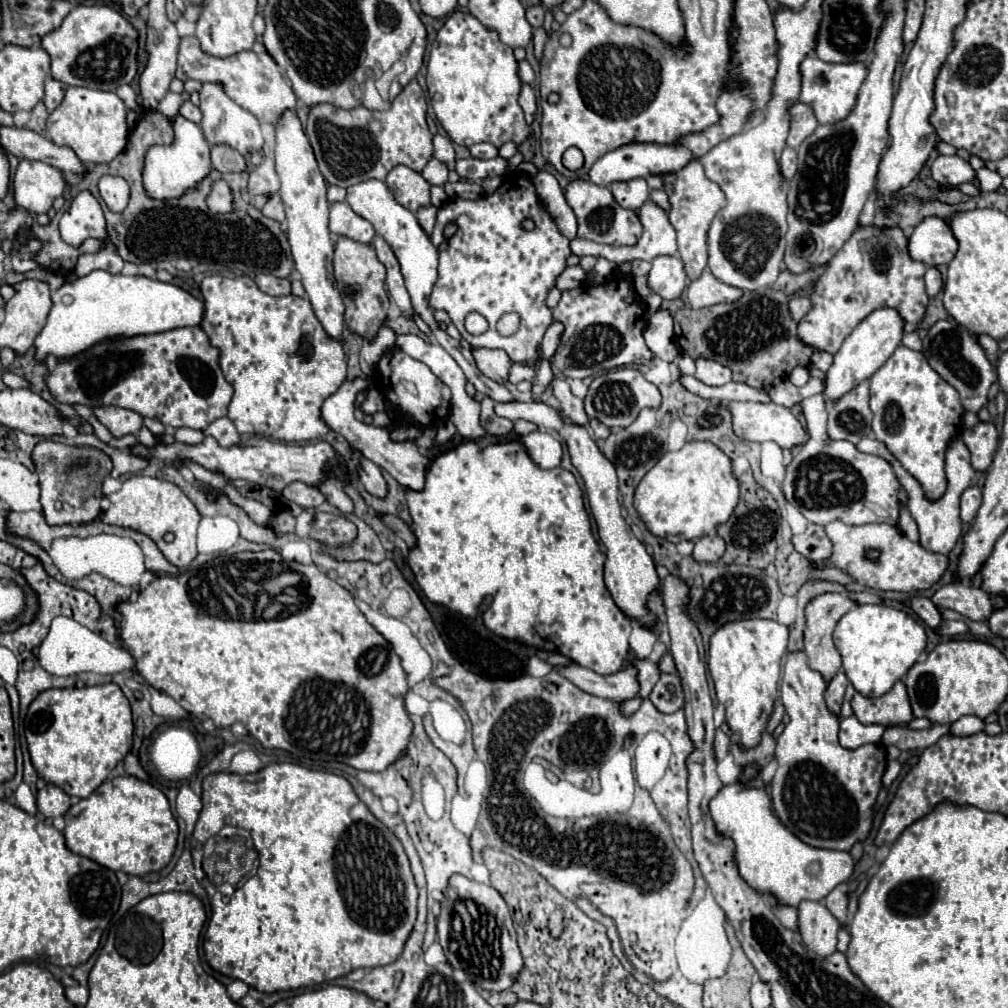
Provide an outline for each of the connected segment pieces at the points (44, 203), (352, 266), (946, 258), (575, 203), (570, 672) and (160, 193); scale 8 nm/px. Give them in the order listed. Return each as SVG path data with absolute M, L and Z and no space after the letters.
M20 160L12 188L16 206L28 210L30 214L42 214L52 208L52 202L58 196L62 196L66 178L50 164Z
M340 238L334 250L334 276L338 280L338 288L346 304L346 322L350 330L354 330L358 336L366 340L374 340L390 308L390 298L384 286L386 282L384 264L376 258L376 252L372 250L370 244L362 244L350 238Z
M924 218L908 238L910 258L930 266L948 264L958 250L958 242L942 218Z
M572 180L566 190L564 190L564 198L566 202L572 206L574 214L576 214L576 220L578 220L578 236L584 238L584 240L592 240L592 242L600 242L600 244L608 244L608 246L634 246L638 240L640 240L640 234L642 234L642 224L640 224L640 218L634 210L624 210L614 198L612 198L612 192L604 186L598 186L590 180Z
M570 664L566 668L556 668L564 678L568 678L572 684L582 688L588 694L614 700L614 702L624 702L630 698L638 696L638 682L636 682L636 666L628 664L622 670L602 676L596 674L588 668L582 668L578 664Z
M176 114L172 118L172 126L176 132L174 144L172 146L152 146L146 154L146 164L144 164L144 174L142 174L144 188L146 188L148 196L152 196L156 200L182 196L188 188L194 188L210 172L210 146L200 130L200 126L186 120L180 114Z

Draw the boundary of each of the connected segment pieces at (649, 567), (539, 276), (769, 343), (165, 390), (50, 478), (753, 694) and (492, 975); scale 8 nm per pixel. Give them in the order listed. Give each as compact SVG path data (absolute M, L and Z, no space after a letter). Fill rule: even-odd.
M498 402L496 404L496 414L510 418L510 420L518 420L524 418L528 422L534 422L538 426L544 426L548 432L558 432L560 440L566 442L568 450L570 450L570 458L574 468L580 472L584 486L586 486L586 494L588 494L588 502L590 502L590 510L592 516L598 524L598 536L600 542L606 548L606 564L604 564L604 580L606 586L614 598L614 602L618 604L618 608L630 616L636 618L638 622L642 622L646 628L650 628L656 622L654 614L648 614L648 608L644 606L648 594L652 590L656 590L658 584L658 574L654 568L654 560L652 556L646 552L644 544L632 534L630 526L626 524L626 520L622 518L620 510L620 494L618 494L618 478L616 478L616 470L612 466L612 462L608 462L608 458L604 458L604 454L598 450L596 442L590 438L590 430L586 426L576 426L576 424L568 424L560 410L556 410L550 404L544 402Z
M508 176L502 186L492 196L480 196L476 202L466 200L450 200L446 206L438 210L432 244L438 248L444 242L444 226L456 222L458 232L448 240L448 248L440 250L440 264L438 264L438 282L434 284L434 292L430 296L430 306L438 310L446 310L450 320L460 330L462 338L466 338L474 348L502 348L514 362L536 362L540 340L546 328L552 324L552 310L546 306L546 296L556 282L556 276L566 268L566 258L570 256L570 240L560 234L552 216L546 212L542 202L538 200L534 186L530 180L522 180L520 176ZM524 218L532 218L536 228L532 232L522 228ZM470 312L480 312L488 320L488 330L480 336L472 336L464 330L464 318ZM504 312L518 312L522 318L520 330L508 338L496 332L496 322Z
M780 290L744 292L736 304L714 304L710 308L682 308L674 314L674 342L692 360L704 356L732 370L734 382L746 382L758 390L772 386L776 378L788 376L796 366L808 366L814 348L800 342L796 322L788 310L788 296Z
M200 326L192 328L98 342L72 358L60 360L44 382L62 404L84 404L88 408L112 404L156 418L164 426L204 430L216 418L226 416L234 390L220 370L220 350L210 344ZM192 328L198 328L198 334Z
M42 440L34 446L32 460L42 490L42 514L48 524L86 524L100 516L100 500L104 496L100 488L112 470L112 462L102 450Z
M740 620L722 626L710 640L708 670L714 680L716 698L726 706L726 724L740 736L738 746L742 750L760 744L772 716L788 634L788 626L774 620Z
M454 874L448 880L440 906L442 910L436 928L438 942L444 948L448 964L464 970L468 978L484 990L508 990L516 982L524 962L516 944L514 922L504 898L488 884L478 884L462 874Z

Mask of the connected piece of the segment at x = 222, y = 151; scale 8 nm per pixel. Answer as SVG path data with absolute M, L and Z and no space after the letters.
M212 146L212 168L218 172L242 172L246 170L246 160L230 146Z

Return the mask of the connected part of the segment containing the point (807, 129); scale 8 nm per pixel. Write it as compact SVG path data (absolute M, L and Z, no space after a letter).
M800 100L792 102L788 112L790 112L790 134L788 134L786 144L792 148L798 148L816 130L818 120L814 116L812 106L808 106Z

